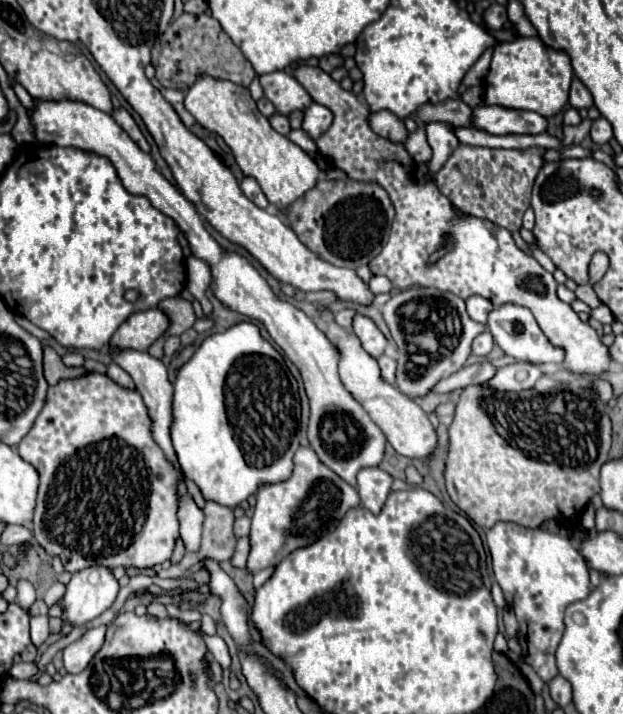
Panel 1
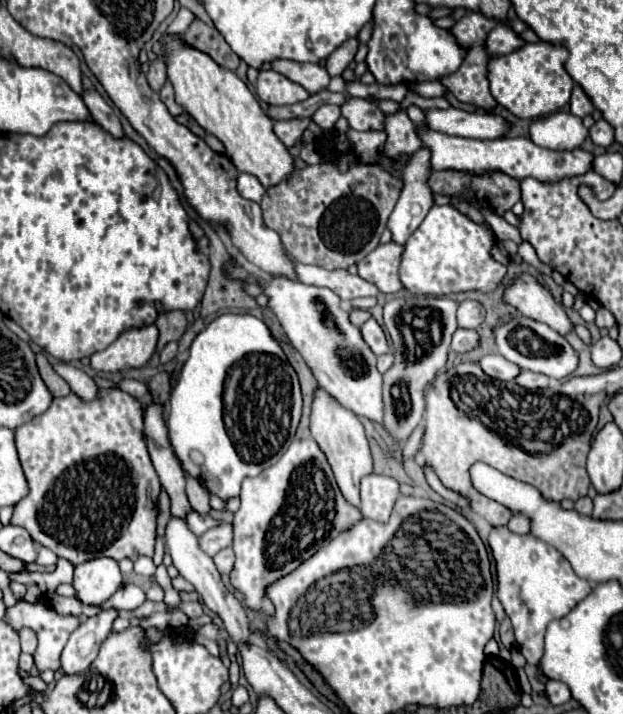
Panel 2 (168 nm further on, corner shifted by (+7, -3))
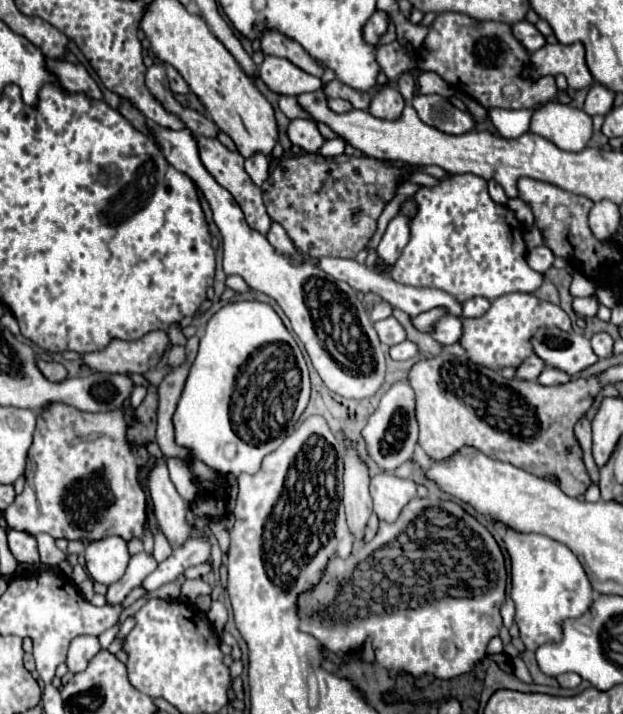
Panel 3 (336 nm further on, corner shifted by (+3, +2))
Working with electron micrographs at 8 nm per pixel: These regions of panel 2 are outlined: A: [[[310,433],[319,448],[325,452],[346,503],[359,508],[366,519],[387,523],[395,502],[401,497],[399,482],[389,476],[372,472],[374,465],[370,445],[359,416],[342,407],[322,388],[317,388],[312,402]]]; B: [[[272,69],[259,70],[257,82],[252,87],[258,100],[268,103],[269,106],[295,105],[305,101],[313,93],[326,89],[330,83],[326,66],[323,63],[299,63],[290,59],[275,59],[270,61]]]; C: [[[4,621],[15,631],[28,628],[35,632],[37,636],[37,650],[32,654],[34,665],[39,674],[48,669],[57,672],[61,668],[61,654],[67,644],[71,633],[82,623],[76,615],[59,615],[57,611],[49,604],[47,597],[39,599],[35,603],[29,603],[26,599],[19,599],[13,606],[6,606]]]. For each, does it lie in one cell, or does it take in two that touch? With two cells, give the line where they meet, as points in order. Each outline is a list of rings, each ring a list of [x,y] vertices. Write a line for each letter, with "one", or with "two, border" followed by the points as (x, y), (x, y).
A: two, border (372, 473), (367, 474), (359, 483), (360, 502), (358, 507)
B: two, border (271, 69), (297, 82), (310, 94)
C: one

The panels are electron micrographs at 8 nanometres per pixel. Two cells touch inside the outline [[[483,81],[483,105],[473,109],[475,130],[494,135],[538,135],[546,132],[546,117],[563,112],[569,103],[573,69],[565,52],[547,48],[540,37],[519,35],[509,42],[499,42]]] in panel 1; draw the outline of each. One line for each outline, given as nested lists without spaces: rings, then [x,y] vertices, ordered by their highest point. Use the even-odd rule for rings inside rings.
[[[519,35],[509,42],[496,43],[493,49],[491,64],[482,83],[483,105],[538,112],[545,117],[555,116],[568,107],[574,75],[565,52],[547,48],[540,37],[525,38]]]
[[[480,105],[473,109],[475,130],[494,135],[538,135],[546,132],[548,120],[538,112],[512,110],[497,105]]]

